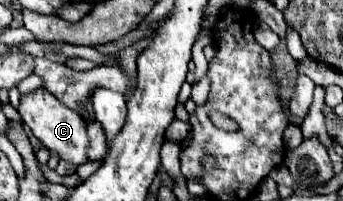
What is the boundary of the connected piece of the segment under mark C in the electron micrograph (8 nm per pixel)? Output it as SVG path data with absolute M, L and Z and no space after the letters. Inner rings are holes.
M38 88L36 92L22 96L20 98L20 108L18 108L24 124L32 130L32 134L54 154L58 154L60 160L72 164L74 168L82 166L88 158L88 134L86 134L86 122L80 114L76 114L74 110L62 106L62 102L58 102L58 98L54 98L54 94L50 94L48 90Z

